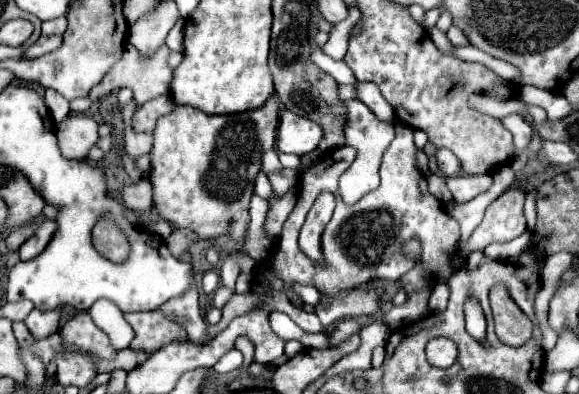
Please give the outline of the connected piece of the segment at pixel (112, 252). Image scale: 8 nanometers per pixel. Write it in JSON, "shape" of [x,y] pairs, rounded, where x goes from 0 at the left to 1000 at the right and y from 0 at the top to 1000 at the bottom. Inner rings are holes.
{"shape":[[[176,551],[162,581],[159,581],[159,622],[166,627],[166,637],[197,662],[197,668],[211,668],[221,652],[225,637],[225,617],[218,607],[218,596],[200,576],[200,566],[190,551]]]}

